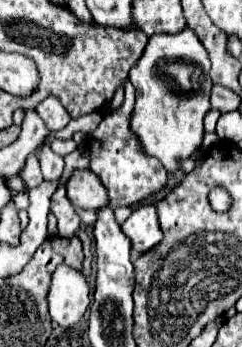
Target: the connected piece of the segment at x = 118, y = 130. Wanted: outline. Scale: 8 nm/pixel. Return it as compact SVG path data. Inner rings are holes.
M129 83L125 87L125 101L123 105L111 113L105 115L99 127L87 137L87 149L91 151L91 165L89 169L101 179L109 193L109 207L127 207L137 201L143 201L145 197L161 191L167 183L167 171L159 163L157 157L151 157L143 151L139 137L131 131L131 117L133 117L133 103L135 103L135 89Z

